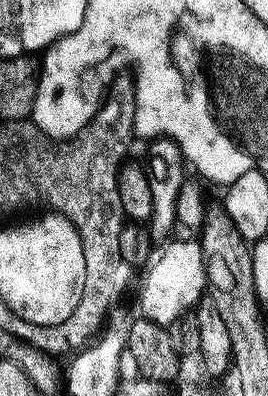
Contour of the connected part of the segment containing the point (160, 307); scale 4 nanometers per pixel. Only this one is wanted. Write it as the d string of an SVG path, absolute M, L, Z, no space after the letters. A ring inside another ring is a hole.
M176 240L167 242L161 254L148 267L148 274L141 292L140 315L151 323L168 327L182 313L192 309L200 301L203 288L206 289L205 262L202 260L198 241ZM156 260L156 261L155 261Z

